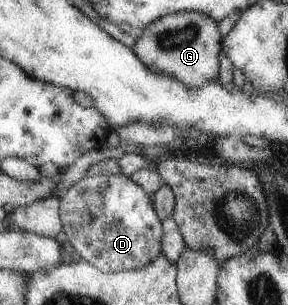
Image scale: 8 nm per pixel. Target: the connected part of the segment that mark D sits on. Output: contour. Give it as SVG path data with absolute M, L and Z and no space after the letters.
M122 174L84 176L59 197L59 218L65 238L98 271L140 269L160 254L160 220L143 191Z

